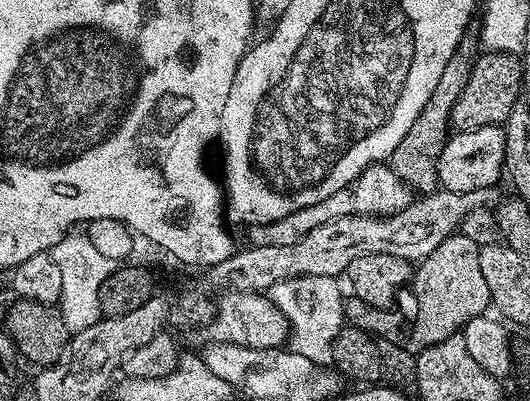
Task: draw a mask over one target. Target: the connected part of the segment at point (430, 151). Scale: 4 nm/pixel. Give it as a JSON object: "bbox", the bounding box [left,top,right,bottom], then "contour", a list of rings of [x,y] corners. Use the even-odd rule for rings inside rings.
{"bbox":[389,35,479,195],"contour":[[[466,35],[459,43],[459,47],[451,59],[447,59],[447,67],[443,67],[443,76],[439,84],[432,92],[427,106],[419,113],[419,118],[411,125],[409,131],[399,146],[395,149],[389,160],[390,168],[407,184],[414,192],[421,195],[436,192],[440,186],[438,179],[438,157],[442,153],[445,142],[451,131],[451,115],[455,101],[459,99],[467,81],[471,75],[474,60],[479,53],[479,41],[476,36]]]}

